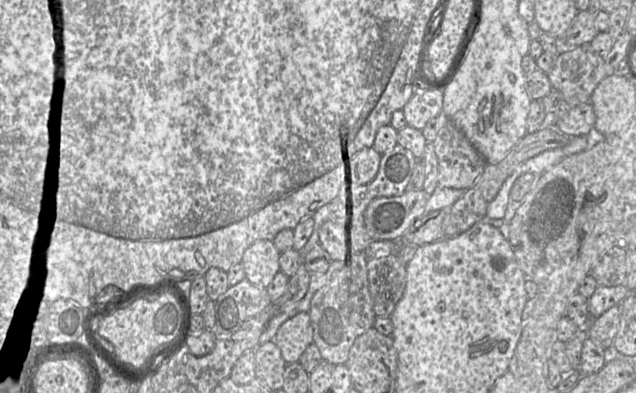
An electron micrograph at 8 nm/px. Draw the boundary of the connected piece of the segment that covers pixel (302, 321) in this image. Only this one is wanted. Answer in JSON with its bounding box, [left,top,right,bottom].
[272,312,313,363]

